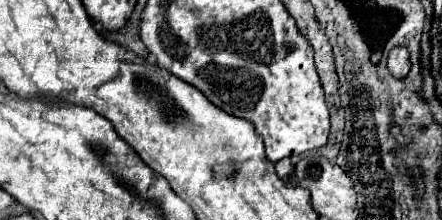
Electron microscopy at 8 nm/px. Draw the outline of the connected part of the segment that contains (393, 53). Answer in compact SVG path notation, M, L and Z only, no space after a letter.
M392 48L388 56L388 68L396 78L406 78L410 72L410 52L408 48Z

